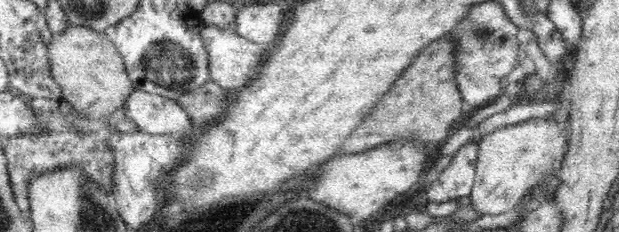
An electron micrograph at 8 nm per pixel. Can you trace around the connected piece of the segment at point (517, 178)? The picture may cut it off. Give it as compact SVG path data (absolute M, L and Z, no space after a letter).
M535 118L497 128L477 139L476 177L471 189L471 205L480 215L499 215L515 209L543 175L561 169L569 147L568 122Z

